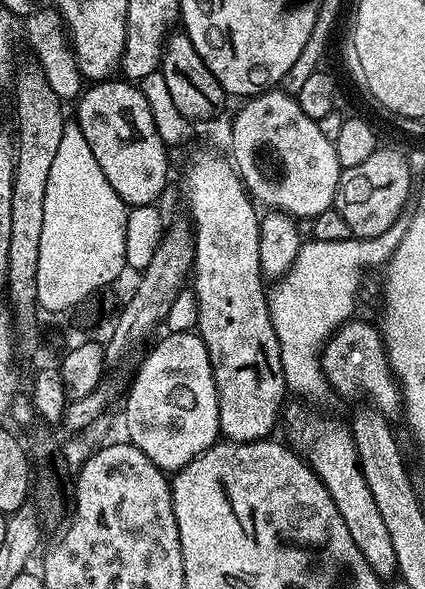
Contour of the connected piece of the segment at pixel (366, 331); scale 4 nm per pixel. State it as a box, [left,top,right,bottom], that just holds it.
[320,318,397,410]

